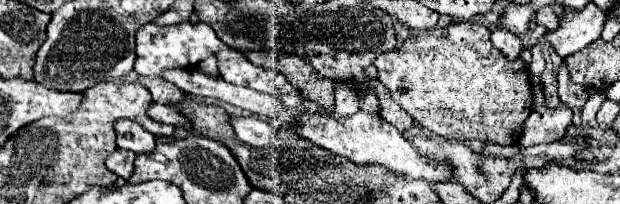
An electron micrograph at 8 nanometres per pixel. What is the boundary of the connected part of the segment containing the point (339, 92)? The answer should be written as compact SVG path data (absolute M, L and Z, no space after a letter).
M336 81L334 91L336 91L336 111L332 115L344 117L344 115L352 115L358 111L358 99L356 99L358 93L352 83Z

